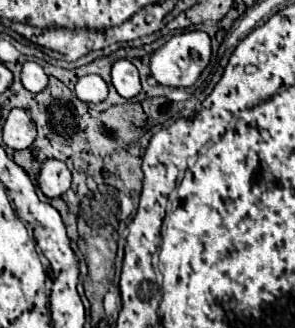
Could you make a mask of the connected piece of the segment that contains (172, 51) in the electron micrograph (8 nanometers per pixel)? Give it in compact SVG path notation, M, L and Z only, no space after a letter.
M199 29L183 31L153 53L151 75L167 87L191 87L209 65L209 59L209 35Z

